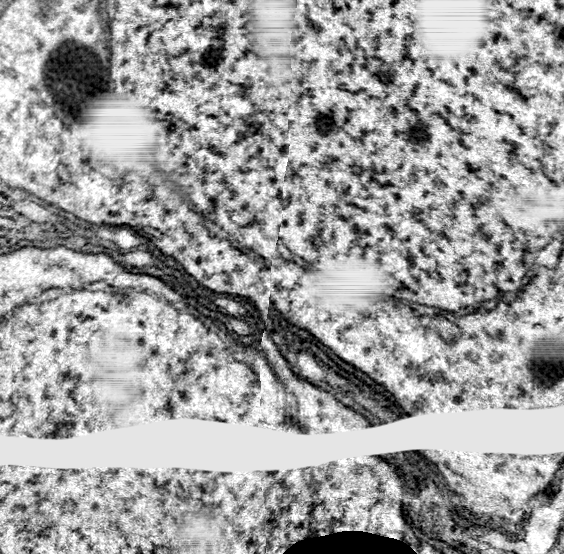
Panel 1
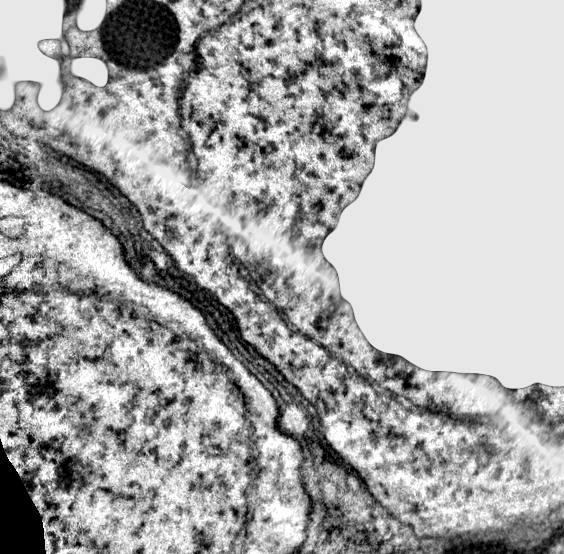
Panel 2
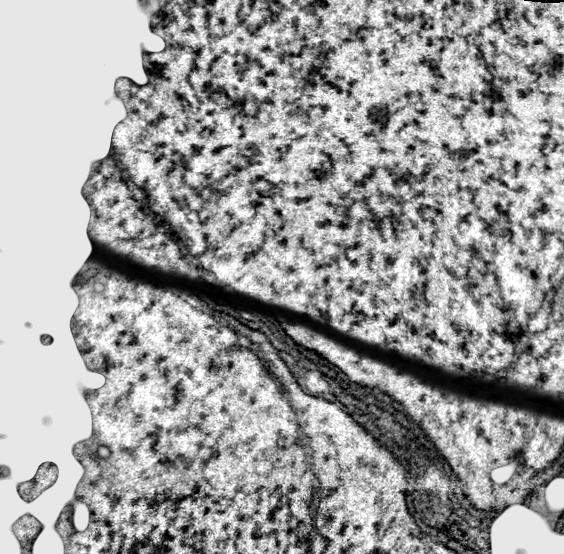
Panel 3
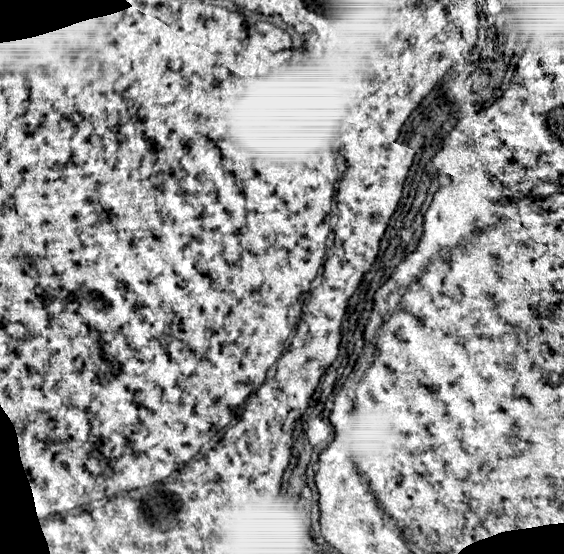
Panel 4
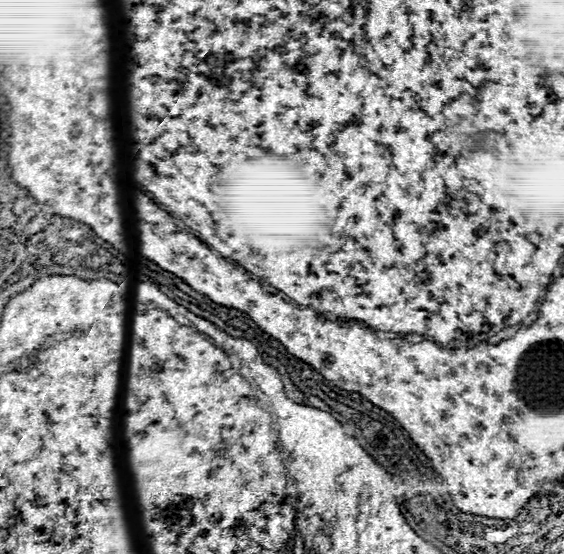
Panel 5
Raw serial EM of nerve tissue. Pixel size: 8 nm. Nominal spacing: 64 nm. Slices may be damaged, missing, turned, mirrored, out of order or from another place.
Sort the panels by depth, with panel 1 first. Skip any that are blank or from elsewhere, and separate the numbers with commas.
1, 3, 4, 5, 2

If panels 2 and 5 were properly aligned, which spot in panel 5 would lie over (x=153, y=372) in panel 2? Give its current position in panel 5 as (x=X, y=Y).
(x=192, y=398)

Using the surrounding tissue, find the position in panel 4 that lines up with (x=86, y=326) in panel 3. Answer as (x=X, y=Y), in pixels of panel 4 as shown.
(x=398, y=468)

